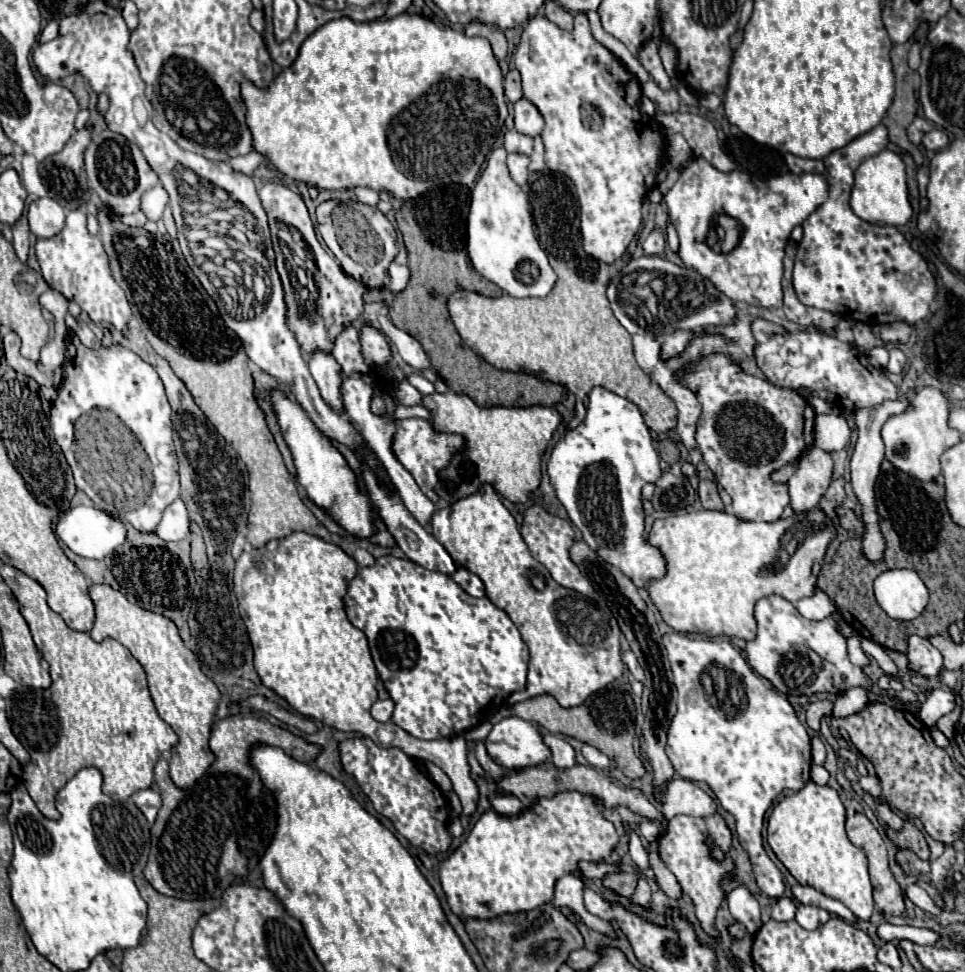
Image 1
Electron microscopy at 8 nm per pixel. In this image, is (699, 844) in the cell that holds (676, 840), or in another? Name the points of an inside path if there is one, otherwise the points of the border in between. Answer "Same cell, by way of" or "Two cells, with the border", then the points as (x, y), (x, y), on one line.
Same cell, by way of (687, 849)

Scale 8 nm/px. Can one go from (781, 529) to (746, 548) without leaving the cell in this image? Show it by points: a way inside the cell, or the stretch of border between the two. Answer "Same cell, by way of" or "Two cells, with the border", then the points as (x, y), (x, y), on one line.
Same cell, by way of (763, 540)

